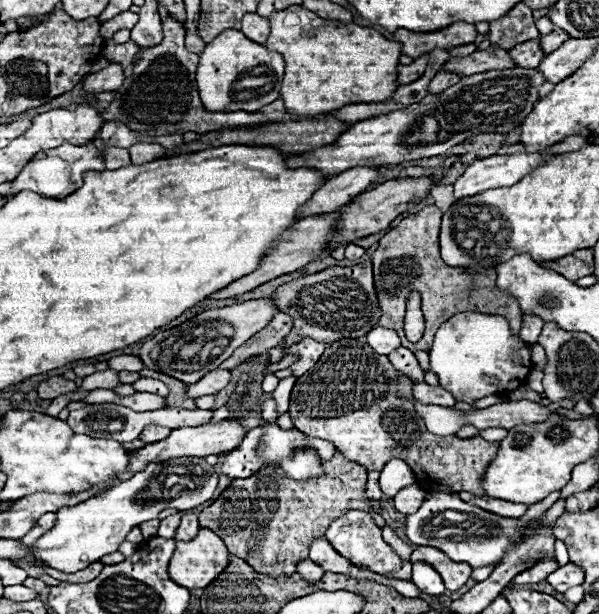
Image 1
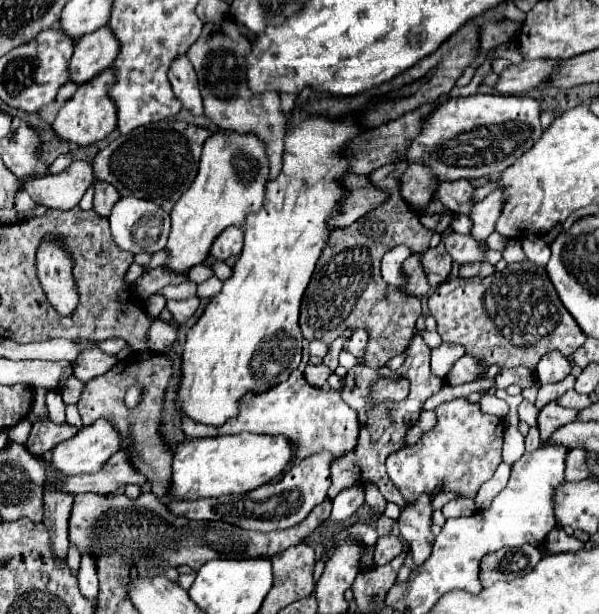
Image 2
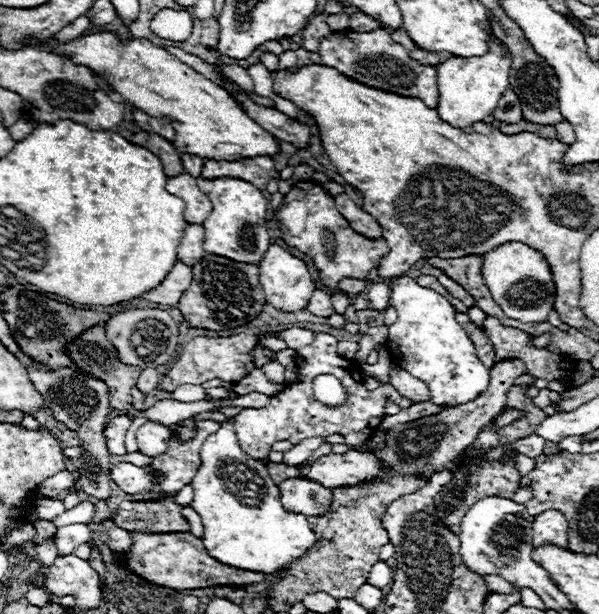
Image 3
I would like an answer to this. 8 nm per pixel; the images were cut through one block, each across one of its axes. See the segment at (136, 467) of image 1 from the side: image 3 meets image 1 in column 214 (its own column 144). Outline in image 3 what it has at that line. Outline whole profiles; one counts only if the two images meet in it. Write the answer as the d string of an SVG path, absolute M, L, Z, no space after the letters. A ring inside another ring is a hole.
M148 420L136 430L136 440L138 440L138 452L146 456L160 456L168 448L168 438L172 430L168 426L162 426L158 422Z

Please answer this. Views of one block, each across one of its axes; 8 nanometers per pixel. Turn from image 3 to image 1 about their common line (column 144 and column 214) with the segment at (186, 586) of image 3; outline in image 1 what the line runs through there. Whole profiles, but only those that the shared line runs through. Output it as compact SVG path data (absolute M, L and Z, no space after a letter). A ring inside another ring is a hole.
M200 528L198 536L190 542L176 542L174 556L170 560L170 578L188 588L206 588L230 562L226 544L208 528Z

